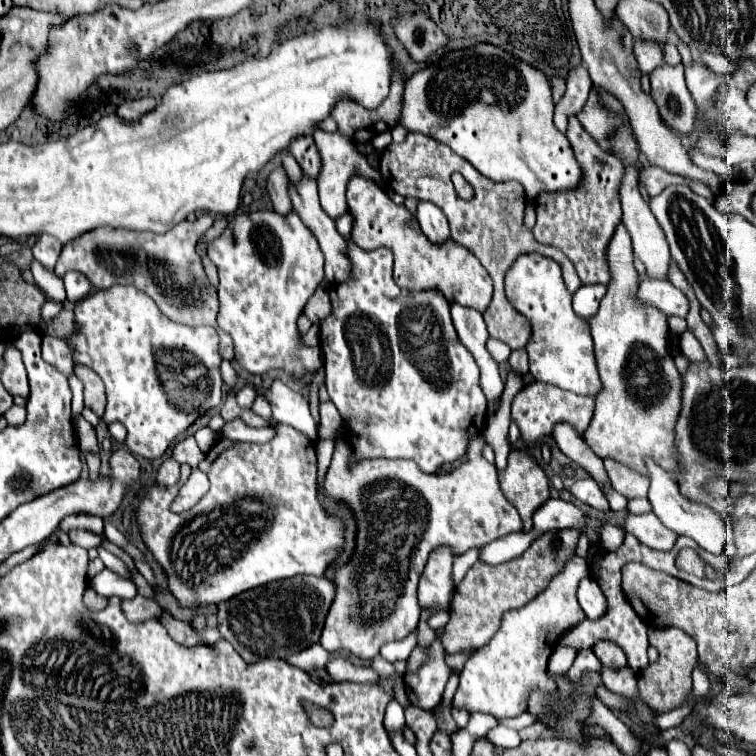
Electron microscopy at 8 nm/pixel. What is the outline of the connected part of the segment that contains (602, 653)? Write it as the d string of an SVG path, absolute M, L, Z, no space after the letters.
M599 640L595 646L593 646L597 658L601 664L607 664L607 666L625 666L627 664L627 658L625 658L625 652L615 644L615 642L609 642L609 640Z

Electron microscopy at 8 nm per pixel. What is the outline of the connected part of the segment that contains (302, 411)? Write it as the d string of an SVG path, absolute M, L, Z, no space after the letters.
M275 380L265 396L271 400L275 422L289 424L295 430L301 430L303 434L309 434L309 438L317 440L317 424L311 416L309 400L303 394L293 392L283 382Z

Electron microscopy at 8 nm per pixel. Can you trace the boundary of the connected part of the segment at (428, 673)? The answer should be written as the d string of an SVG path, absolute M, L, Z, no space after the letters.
M437 630L437 640L429 646L431 660L423 664L415 674L407 674L405 678L405 690L411 700L411 704L433 710L441 702L441 694L445 690L447 680L455 672L445 664L445 652L441 648L441 634L443 630Z

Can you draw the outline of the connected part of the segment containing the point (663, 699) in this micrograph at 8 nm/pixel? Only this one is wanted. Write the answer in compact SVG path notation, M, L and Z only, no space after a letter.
M649 628L649 640L651 646L659 650L659 660L637 674L637 690L653 712L669 712L691 698L691 670L697 664L697 646L693 638L679 628Z

